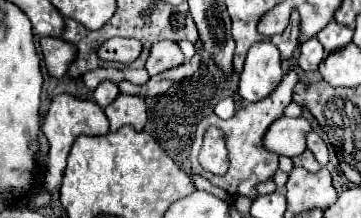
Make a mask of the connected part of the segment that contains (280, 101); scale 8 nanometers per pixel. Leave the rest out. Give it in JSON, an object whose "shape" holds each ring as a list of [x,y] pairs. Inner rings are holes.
{"shape":[[[290,70],[288,74],[284,74],[282,82],[276,86],[276,90],[268,96],[268,98],[262,98],[260,102],[248,102],[248,104],[240,104],[236,108],[236,114],[230,118],[230,120],[220,120],[216,114],[210,114],[206,116],[198,128],[196,128],[196,134],[194,134],[194,144],[192,144],[192,152],[190,152],[190,162],[192,162],[192,172],[194,174],[200,174],[204,178],[208,178],[214,186],[220,186],[222,190],[226,190],[230,196],[250,196],[250,198],[256,198],[256,184],[258,182],[264,182],[268,178],[274,176],[274,172],[278,170],[278,154],[270,152],[266,146],[264,146],[264,134],[266,130],[270,128],[270,124],[274,120],[278,120],[282,114],[284,114],[284,108],[292,102],[292,90],[298,82],[298,74],[294,70]],[[208,126],[218,126],[226,132],[228,136],[228,142],[230,142],[230,168],[224,176],[216,176],[216,174],[210,174],[206,172],[200,162],[198,162],[198,152],[200,152],[200,146],[202,146],[202,136],[206,132]]]}

